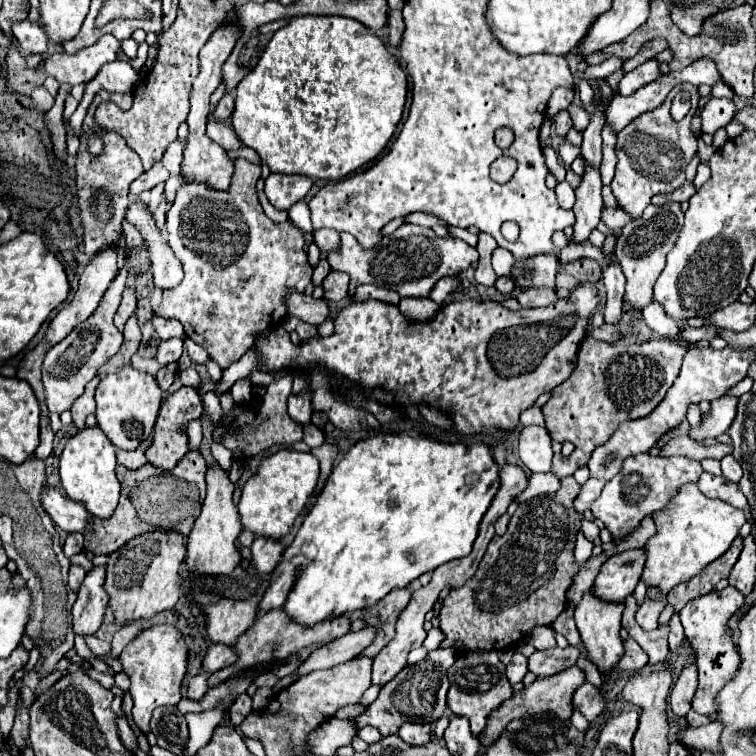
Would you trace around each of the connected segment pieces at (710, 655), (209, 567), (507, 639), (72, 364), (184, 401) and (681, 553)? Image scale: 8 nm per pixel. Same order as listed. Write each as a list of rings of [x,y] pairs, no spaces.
[[[728,586],[720,592],[710,592],[706,596],[700,596],[696,600],[690,600],[682,610],[680,610],[680,620],[686,632],[686,640],[692,644],[696,662],[698,662],[698,690],[692,700],[692,710],[698,714],[708,716],[710,712],[716,710],[716,694],[734,678],[734,674],[740,670],[740,656],[738,656],[738,646],[734,644],[730,636],[730,618],[744,606],[744,596]]]
[[[218,462],[208,466],[206,484],[208,484],[208,490],[206,490],[202,512],[188,536],[186,564],[192,572],[200,572],[200,574],[230,574],[240,562],[236,540],[242,532],[242,524],[238,522],[238,510],[232,502],[234,484],[228,478],[228,472]]]
[[[568,476],[568,478],[562,480],[560,488],[558,488],[554,494],[550,494],[550,496],[538,496],[534,502],[522,502],[522,504],[518,506],[518,510],[514,512],[514,516],[512,516],[512,520],[510,520],[510,524],[508,524],[506,534],[494,536],[494,538],[490,540],[488,550],[486,550],[486,554],[484,554],[484,558],[482,558],[482,562],[480,562],[476,574],[474,574],[462,588],[452,590],[452,592],[444,598],[442,610],[440,610],[440,630],[442,630],[442,634],[444,634],[444,640],[442,640],[440,648],[456,648],[456,646],[462,646],[464,650],[470,650],[470,652],[474,652],[474,650],[506,650],[506,648],[512,648],[512,646],[520,644],[520,642],[528,636],[528,632],[530,632],[532,628],[536,628],[536,626],[552,626],[552,624],[554,624],[554,620],[564,612],[564,608],[566,608],[566,592],[568,592],[568,588],[570,588],[574,576],[576,576],[576,574],[580,572],[580,568],[582,568],[582,564],[574,560],[574,542],[576,542],[576,534],[578,534],[578,530],[580,530],[580,520],[582,520],[582,518],[574,512],[574,506],[572,506],[572,502],[574,502],[574,498],[578,496],[580,488],[582,488],[582,486],[574,480],[574,476]]]
[[[142,244],[138,248],[132,248],[128,252],[128,256],[124,258],[124,266],[118,270],[118,276],[112,280],[110,288],[106,290],[106,294],[102,296],[96,312],[92,312],[92,316],[76,326],[62,342],[58,342],[44,358],[44,364],[42,364],[42,380],[44,380],[44,390],[46,390],[46,404],[48,404],[48,410],[50,412],[56,412],[56,414],[62,414],[64,410],[70,410],[72,402],[82,396],[84,392],[84,386],[96,376],[98,368],[102,364],[106,364],[118,350],[120,350],[120,344],[122,344],[122,332],[114,326],[112,318],[120,306],[120,300],[122,300],[122,292],[126,288],[126,280],[128,276],[140,276],[142,272],[140,270],[146,270],[150,268],[152,262],[150,262],[150,252],[148,252],[148,246]]]
[[[182,386],[174,394],[166,396],[162,402],[162,408],[160,408],[156,428],[154,428],[152,444],[146,450],[148,462],[156,468],[162,468],[162,470],[174,468],[182,460],[182,456],[188,452],[188,424],[196,418],[202,418],[202,414],[204,414],[204,404],[202,404],[202,396],[200,396],[198,388]]]
[[[696,482],[682,484],[682,488],[678,488],[670,504],[666,504],[666,508],[654,514],[656,534],[644,546],[646,564],[642,580],[648,586],[658,586],[662,590],[662,600],[652,602],[646,598],[637,610],[635,618],[643,630],[651,631],[658,627],[659,615],[666,606],[666,594],[674,586],[692,580],[710,562],[720,558],[730,548],[744,522],[746,518],[742,510],[732,508],[718,498],[708,498],[698,490]]]

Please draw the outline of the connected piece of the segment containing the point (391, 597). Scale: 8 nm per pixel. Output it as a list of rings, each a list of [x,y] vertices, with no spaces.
[[[398,588],[398,590],[392,590],[388,596],[384,596],[378,604],[374,604],[372,608],[366,610],[368,614],[362,616],[366,620],[366,626],[376,626],[380,634],[374,640],[374,644],[370,644],[370,648],[366,648],[366,652],[362,652],[364,656],[374,658],[394,638],[396,618],[406,608],[410,596],[412,596],[412,590]]]

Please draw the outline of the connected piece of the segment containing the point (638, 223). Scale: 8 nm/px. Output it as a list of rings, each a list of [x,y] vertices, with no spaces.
[[[650,204],[650,208],[646,208],[646,212],[640,218],[624,226],[616,244],[616,258],[626,276],[624,302],[628,308],[640,312],[652,302],[652,286],[666,266],[666,254],[672,250],[678,232],[682,228],[680,226],[682,222],[684,222],[684,214],[678,204],[664,204],[664,206]]]

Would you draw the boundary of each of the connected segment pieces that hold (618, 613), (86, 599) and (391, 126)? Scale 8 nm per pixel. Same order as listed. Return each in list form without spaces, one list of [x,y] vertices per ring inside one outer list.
[[[590,590],[590,592],[584,594],[582,602],[576,606],[576,612],[574,612],[576,626],[580,630],[584,648],[588,652],[588,660],[598,666],[598,670],[600,670],[602,676],[608,676],[614,670],[614,666],[620,662],[620,658],[624,656],[624,642],[620,638],[622,610],[624,610],[624,604],[602,602],[596,596],[592,596],[592,590]]]
[[[106,566],[92,568],[78,592],[78,598],[74,602],[74,632],[80,636],[94,634],[104,618],[104,610],[108,604],[108,596],[104,592],[104,578],[106,578]]]
[[[300,16],[300,18],[292,18],[284,28],[274,32],[274,36],[272,36],[268,48],[264,50],[262,58],[258,60],[256,68],[250,74],[246,74],[244,80],[238,84],[236,106],[232,112],[232,128],[244,146],[254,148],[260,154],[262,162],[268,164],[270,172],[304,174],[304,176],[322,178],[322,180],[342,180],[348,174],[352,174],[354,170],[358,170],[360,166],[374,160],[384,150],[384,146],[388,144],[388,140],[392,138],[392,134],[396,130],[396,124],[402,118],[406,90],[408,90],[408,82],[406,82],[404,70],[398,66],[396,58],[384,48],[380,38],[374,36],[366,26],[362,26],[360,22],[356,22],[352,18],[344,18],[344,16],[342,18],[340,16]]]

